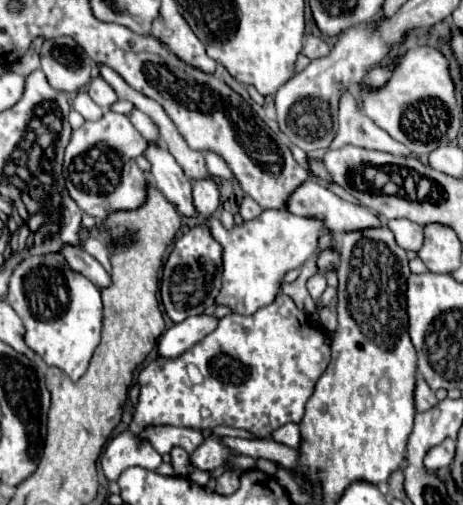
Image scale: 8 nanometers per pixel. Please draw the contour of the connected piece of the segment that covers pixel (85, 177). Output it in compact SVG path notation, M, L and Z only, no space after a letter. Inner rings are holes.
M107 111L99 121L85 121L79 129L75 129L71 135L71 143L65 149L63 175L67 181L67 191L71 199L79 205L79 209L95 219L105 219L109 213L117 209L137 209L145 201L147 175L143 175L135 159L145 151L145 147L147 139L141 137L141 133L131 125L129 117L113 111Z

